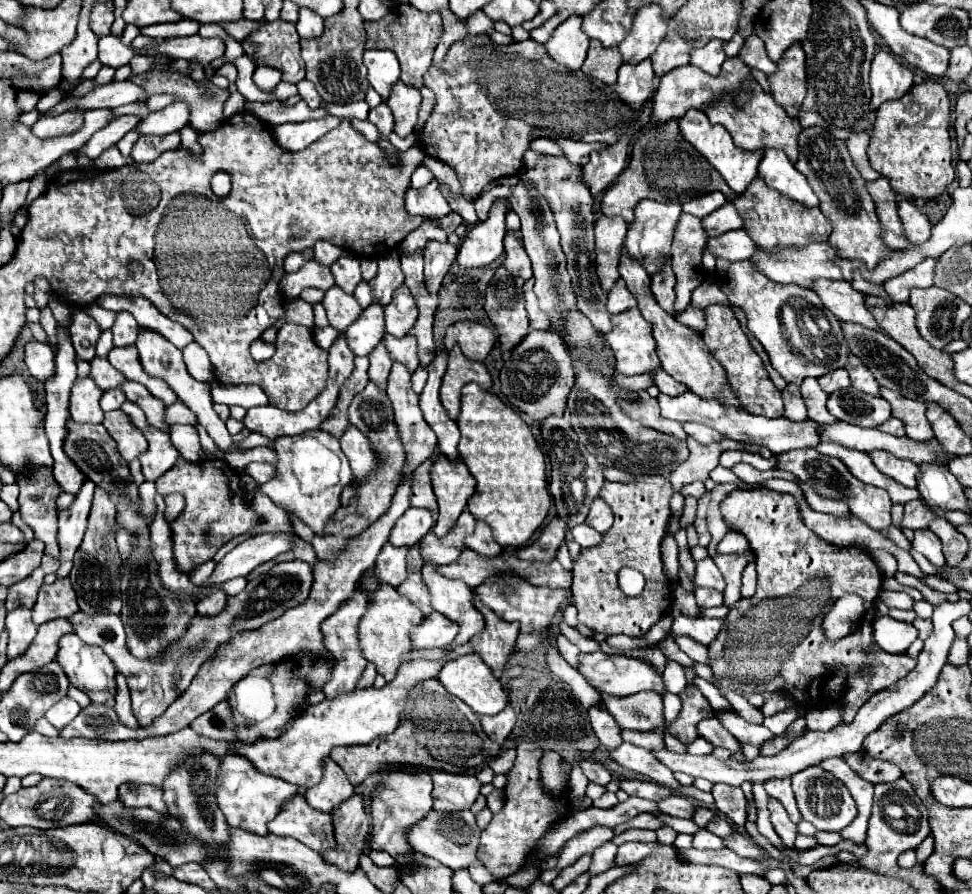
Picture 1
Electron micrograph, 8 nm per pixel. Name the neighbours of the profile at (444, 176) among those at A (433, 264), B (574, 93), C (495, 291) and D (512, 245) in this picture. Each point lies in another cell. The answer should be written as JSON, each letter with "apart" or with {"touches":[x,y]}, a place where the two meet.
{"A":"apart","B":{"touches":[450,167]},"C":"apart","D":"apart"}

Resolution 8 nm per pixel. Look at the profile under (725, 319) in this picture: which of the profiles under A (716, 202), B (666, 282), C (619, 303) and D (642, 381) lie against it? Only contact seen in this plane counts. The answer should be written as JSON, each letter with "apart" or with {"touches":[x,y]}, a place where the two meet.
{"A":"apart","B":"apart","C":"apart","D":"apart"}

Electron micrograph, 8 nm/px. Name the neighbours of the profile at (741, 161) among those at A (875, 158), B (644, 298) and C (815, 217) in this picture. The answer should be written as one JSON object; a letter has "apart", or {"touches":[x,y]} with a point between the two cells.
{"A":"apart","B":"apart","C":{"touches":[747,187]}}

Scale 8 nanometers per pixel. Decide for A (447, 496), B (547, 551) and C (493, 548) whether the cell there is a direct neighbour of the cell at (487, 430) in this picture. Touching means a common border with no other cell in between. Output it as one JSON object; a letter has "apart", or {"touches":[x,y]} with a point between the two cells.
{"A":{"touches":[472,477]},"B":{"touches":[523,547]},"C":{"touches":[491,532]}}

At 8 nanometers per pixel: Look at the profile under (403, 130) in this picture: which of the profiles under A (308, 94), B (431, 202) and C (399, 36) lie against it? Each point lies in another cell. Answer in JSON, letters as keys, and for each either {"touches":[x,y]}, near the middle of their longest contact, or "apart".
{"A":"apart","B":"apart","C":{"touches":[408,84]}}

